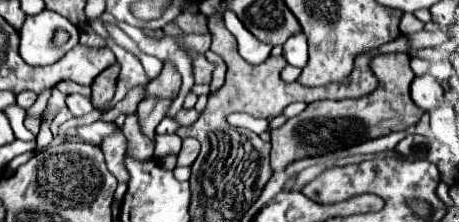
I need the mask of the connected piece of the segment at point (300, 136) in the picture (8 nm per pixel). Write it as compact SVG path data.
M393 53L393 55L375 55L371 59L371 69L379 81L377 89L369 95L363 95L359 99L341 99L341 101L315 101L311 103L301 115L289 119L283 127L271 131L271 167L273 171L283 169L287 163L311 157L311 155L323 155L329 151L345 149L357 143L363 143L367 139L375 139L387 133L387 127L381 127L387 119L401 119L401 127L415 125L423 111L411 101L409 97L409 85L413 81L413 71L409 67L409 55L407 53Z

